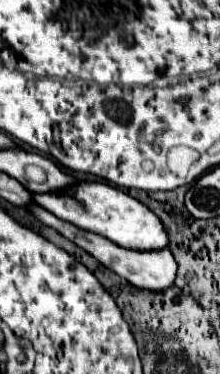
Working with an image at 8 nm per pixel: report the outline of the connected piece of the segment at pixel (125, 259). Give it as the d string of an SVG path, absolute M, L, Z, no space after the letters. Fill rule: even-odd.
M43 207L41 209L29 209L29 213L33 213L33 217L37 217L47 227L53 227L55 231L59 231L63 237L67 237L77 247L81 247L83 251L87 251L89 255L93 255L101 265L105 265L107 269L111 269L113 273L117 273L121 279L125 279L129 285L133 285L137 289L165 291L165 289L173 287L173 283L175 283L175 277L177 277L177 261L175 261L175 257L173 257L173 253L169 249L161 249L161 251L133 251L133 249L125 249L125 247L115 245L107 237L95 235L91 231L79 229L79 227L75 227L71 223L65 223L65 221L57 219L53 213L49 213Z

